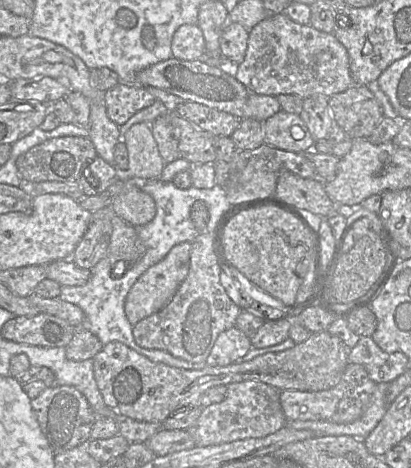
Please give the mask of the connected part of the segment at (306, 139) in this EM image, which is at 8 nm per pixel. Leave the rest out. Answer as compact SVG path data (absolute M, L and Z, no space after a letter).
M281 110L263 124L267 145L295 153L313 150L314 139L299 115Z

